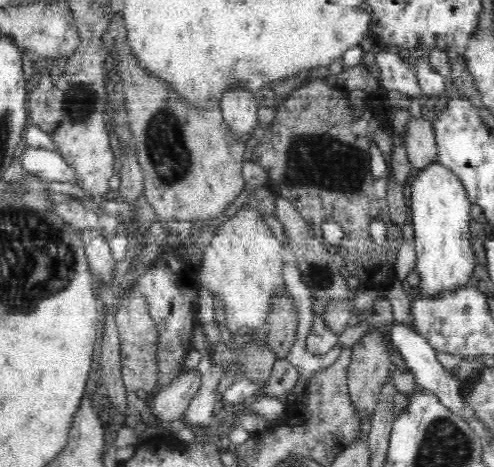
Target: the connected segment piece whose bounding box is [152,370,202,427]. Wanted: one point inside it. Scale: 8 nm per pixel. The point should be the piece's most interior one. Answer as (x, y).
(169, 405)

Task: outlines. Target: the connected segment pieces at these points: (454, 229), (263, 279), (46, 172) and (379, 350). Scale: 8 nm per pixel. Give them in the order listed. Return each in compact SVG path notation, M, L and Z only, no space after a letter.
M437 160L417 172L410 186L410 214L412 214L414 227L413 244L417 256L415 272L420 275L421 279L418 286L420 294L439 297L442 293L452 293L453 290L469 286L476 268L474 251L470 247L470 205L460 179Z
M244 208L236 212L228 222L224 222L218 230L218 236L211 240L210 246L203 250L200 267L197 269L199 284L202 289L209 290L213 296L224 304L224 314L227 327L233 333L252 331L255 328L266 327L266 318L270 314L272 296L279 293L281 298L288 298L290 295L283 282L282 244L270 228L264 224L262 216L250 208Z
M24 144L18 151L22 168L38 178L52 182L70 182L76 184L79 180L76 171L64 160L58 151L36 148Z
M380 332L368 334L358 342L358 346L352 349L351 361L347 368L347 385L351 402L354 404L355 410L358 410L359 418L368 418L374 414L374 408L380 402L380 392L382 386L389 378L389 372L393 369L390 362L389 350L386 350L384 338Z

